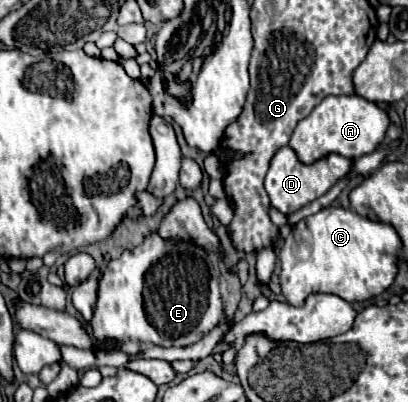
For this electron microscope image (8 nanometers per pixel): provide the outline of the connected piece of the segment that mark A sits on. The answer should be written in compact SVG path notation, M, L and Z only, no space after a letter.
M353 94L353 96L327 96L317 104L309 116L297 122L289 148L295 150L301 164L313 164L329 154L341 154L345 158L361 158L379 148L385 130L389 126L389 116L377 104Z

